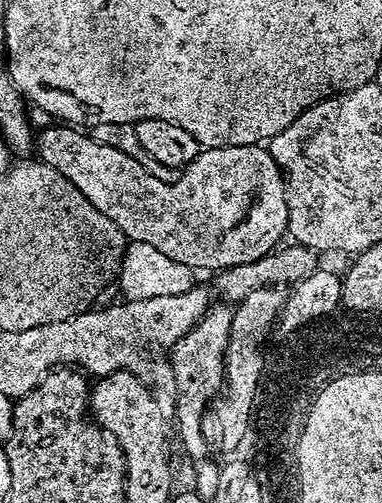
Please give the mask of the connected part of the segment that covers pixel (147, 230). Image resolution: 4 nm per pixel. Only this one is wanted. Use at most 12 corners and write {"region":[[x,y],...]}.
{"region":[[70,124],[34,139],[132,242],[218,272],[287,234],[266,145],[200,149],[174,182]]}

